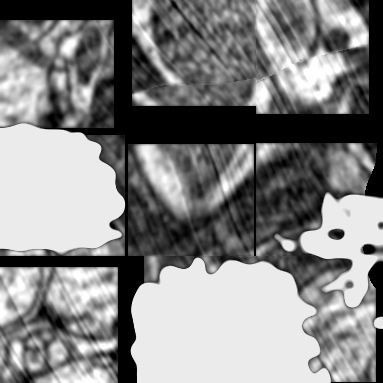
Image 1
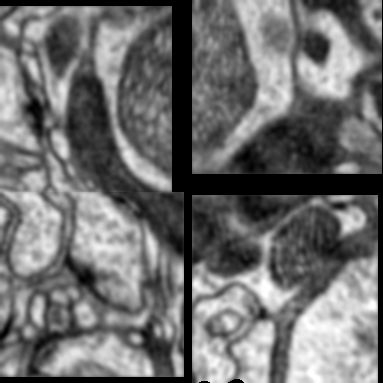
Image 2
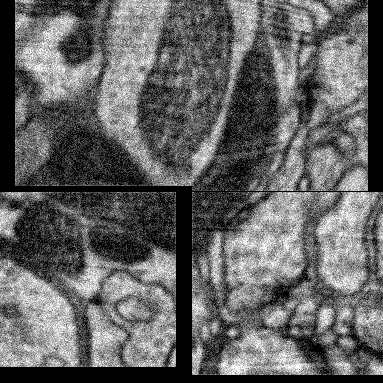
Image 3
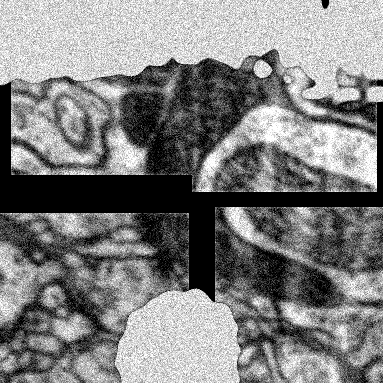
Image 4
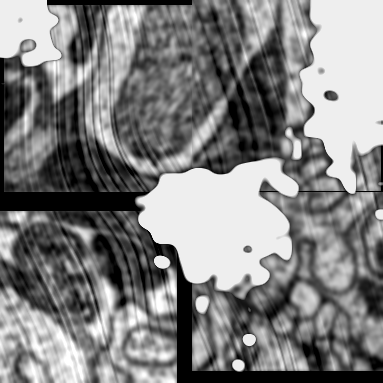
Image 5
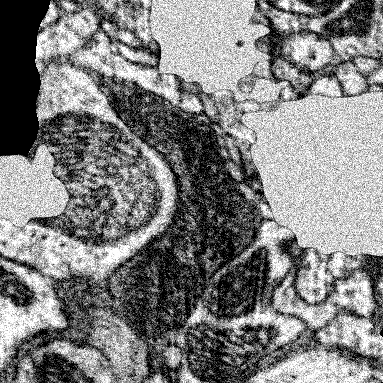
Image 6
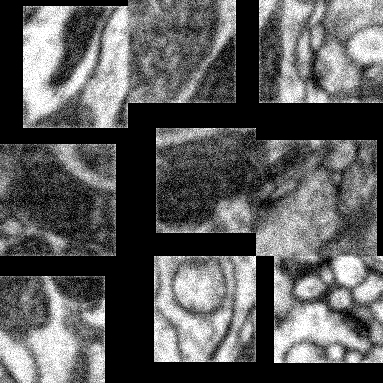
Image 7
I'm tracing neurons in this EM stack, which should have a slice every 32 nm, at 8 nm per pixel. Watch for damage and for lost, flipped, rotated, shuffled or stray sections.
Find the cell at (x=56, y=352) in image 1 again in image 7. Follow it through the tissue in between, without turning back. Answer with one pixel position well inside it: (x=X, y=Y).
(x=310, y=289)

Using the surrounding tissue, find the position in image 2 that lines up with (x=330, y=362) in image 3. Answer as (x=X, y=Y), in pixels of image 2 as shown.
(x=26, y=358)

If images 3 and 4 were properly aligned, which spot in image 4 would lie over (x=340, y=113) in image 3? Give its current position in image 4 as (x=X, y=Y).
(x=270, y=356)

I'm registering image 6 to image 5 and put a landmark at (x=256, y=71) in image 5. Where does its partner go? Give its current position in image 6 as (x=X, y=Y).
(x=126, y=111)

